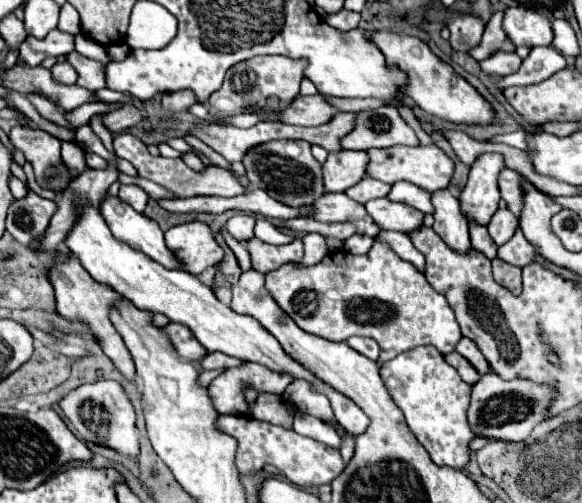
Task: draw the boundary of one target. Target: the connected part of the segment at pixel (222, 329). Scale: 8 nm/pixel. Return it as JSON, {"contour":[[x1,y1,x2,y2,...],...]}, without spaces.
{"contour":[[81,205,79,221,67,235,65,245,81,261,81,265,89,271,89,275,95,281,111,285,111,289,115,289,119,295,123,295,125,299,129,299,131,303,135,303,135,307,139,307,143,311,163,313,169,317,169,321,187,325,191,329,191,333,195,333,197,341,207,351,221,351,221,353,237,357,241,361,253,361,253,363,265,365,279,373,291,373,293,379,303,379,303,381,311,383,311,387,317,393,327,395,327,399,331,401,335,419,349,433,359,435,367,429,369,417,359,409,359,405,355,405,355,401,351,401,349,397,343,397,343,393,339,393,337,389,331,389,331,385,327,385,325,381,315,377,315,373,307,371,305,365,301,365,299,361,295,361,293,357,283,353,283,347,275,341,275,337,269,331,261,329,259,321,255,321,251,315,239,315,231,307,223,305,215,297,215,293,207,285,203,285,195,275,191,275,187,271,179,271,179,269,165,269,161,263,153,261,145,253,135,251,127,243,117,241,113,237,111,229,107,227,103,215,97,209,89,207,89,205]]}

